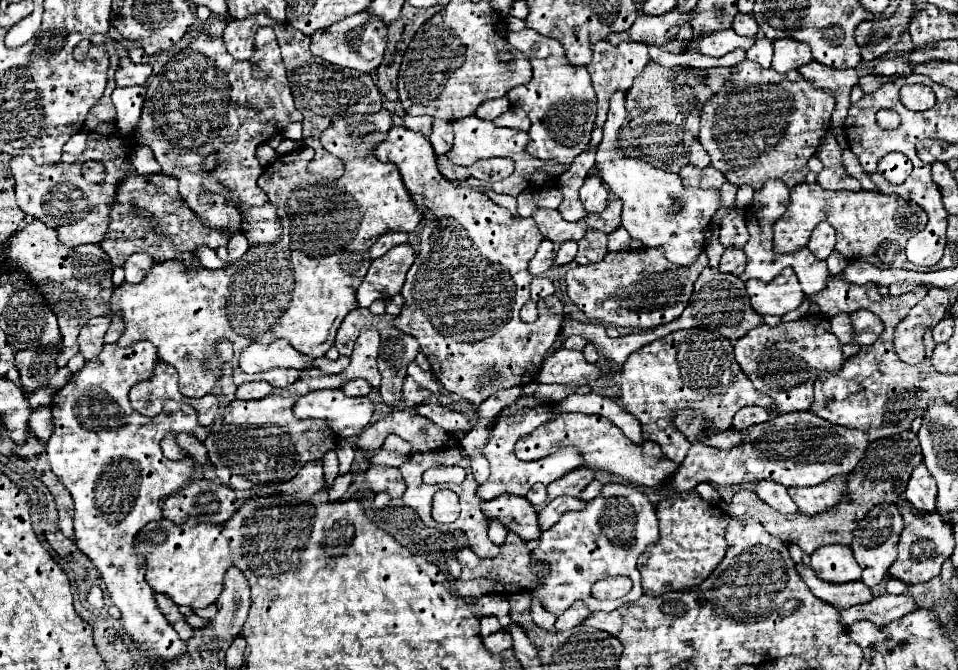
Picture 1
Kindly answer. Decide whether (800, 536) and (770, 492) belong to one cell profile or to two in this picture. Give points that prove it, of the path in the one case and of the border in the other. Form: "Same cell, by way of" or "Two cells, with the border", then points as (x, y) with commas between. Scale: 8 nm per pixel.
Two cells, with the border (754, 492), (762, 502), (765, 502), (770, 508), (778, 512), (784, 514), (799, 513)

